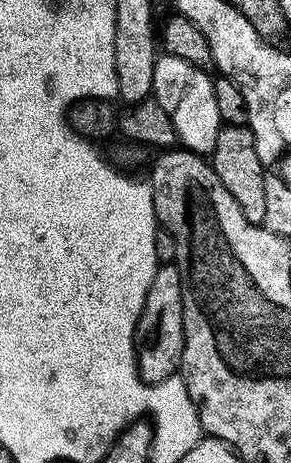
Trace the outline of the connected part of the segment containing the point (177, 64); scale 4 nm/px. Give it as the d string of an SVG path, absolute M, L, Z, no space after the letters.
M164 52L154 64L154 88L152 97L170 116L174 124L179 145L185 150L193 150L195 154L211 155L214 144L218 140L218 132L222 125L220 119L220 102L216 99L216 90L205 71L194 64L186 64L178 56Z

